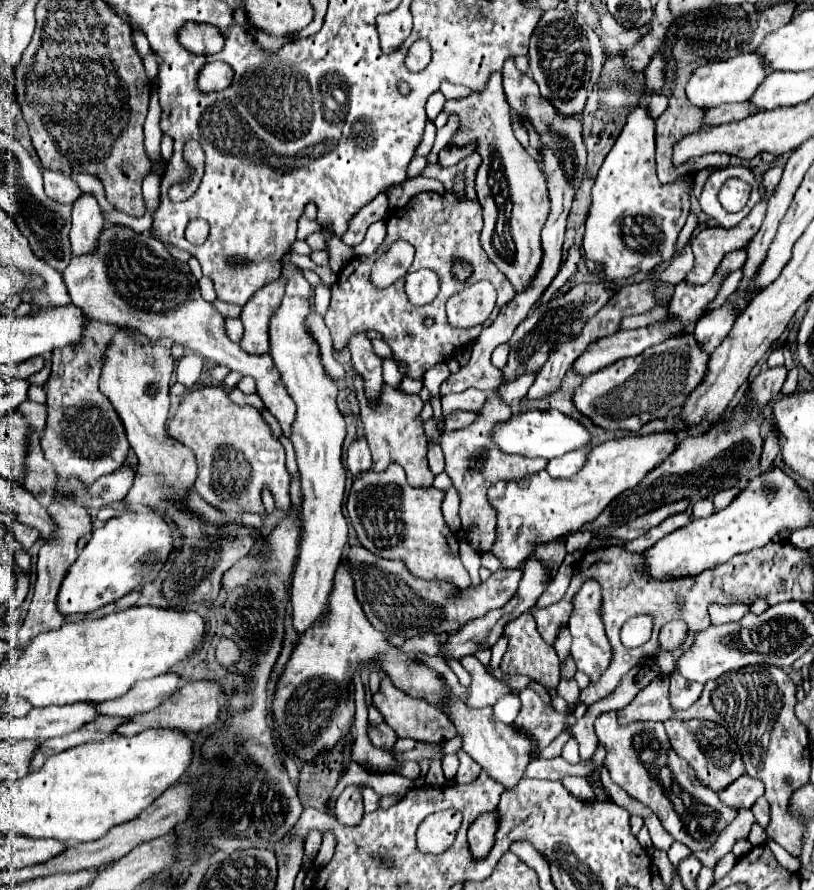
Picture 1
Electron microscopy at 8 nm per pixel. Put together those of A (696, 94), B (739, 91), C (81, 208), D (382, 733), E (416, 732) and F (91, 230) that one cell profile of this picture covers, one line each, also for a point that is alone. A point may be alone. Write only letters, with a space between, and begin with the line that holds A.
A B
C F
D
E

